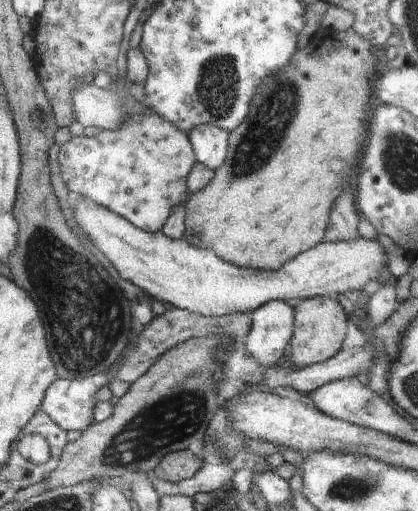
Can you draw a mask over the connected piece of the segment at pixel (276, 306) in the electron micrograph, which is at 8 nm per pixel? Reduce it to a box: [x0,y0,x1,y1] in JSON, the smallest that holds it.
[244,300,294,368]

